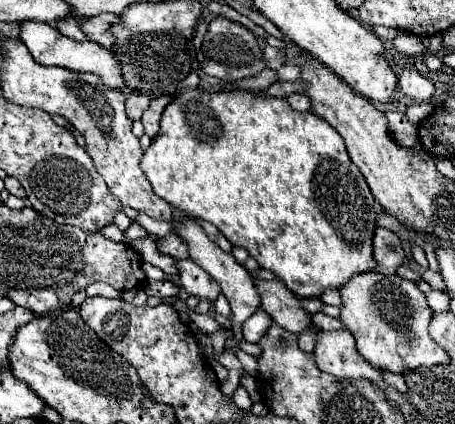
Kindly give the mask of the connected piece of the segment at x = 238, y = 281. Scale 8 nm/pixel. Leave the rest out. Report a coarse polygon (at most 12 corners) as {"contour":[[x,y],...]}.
{"contour":[[194,219],[178,235],[190,259],[222,287],[234,321],[260,309],[252,275],[216,247]]}

